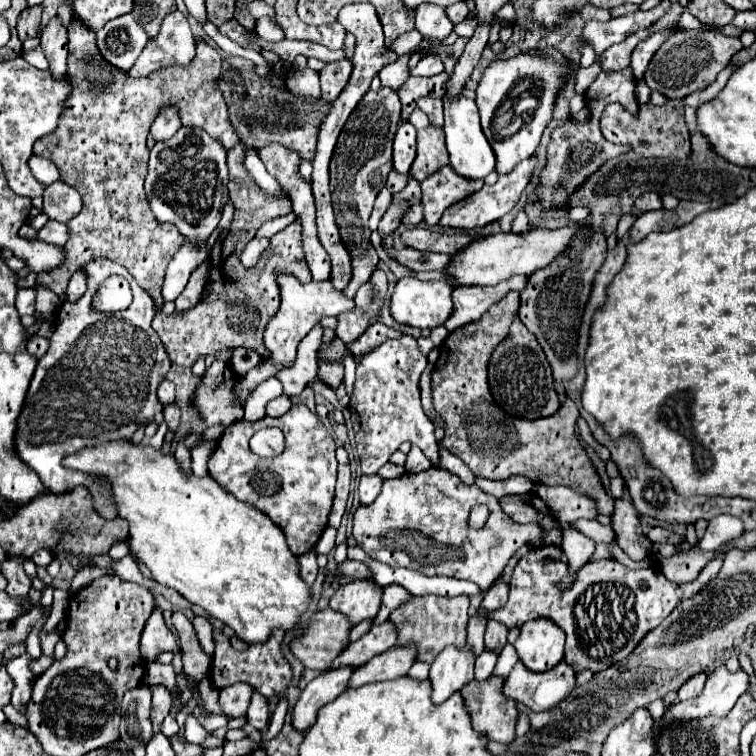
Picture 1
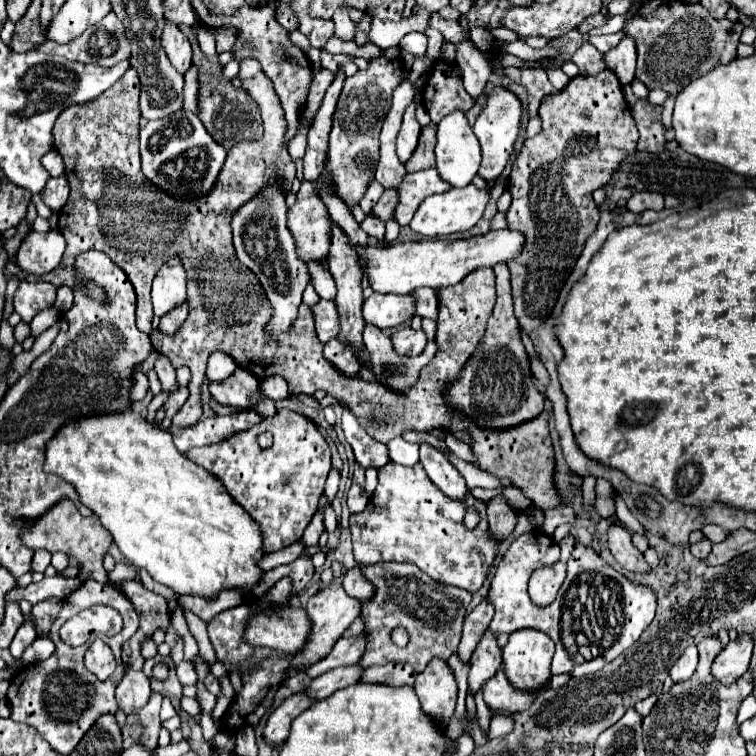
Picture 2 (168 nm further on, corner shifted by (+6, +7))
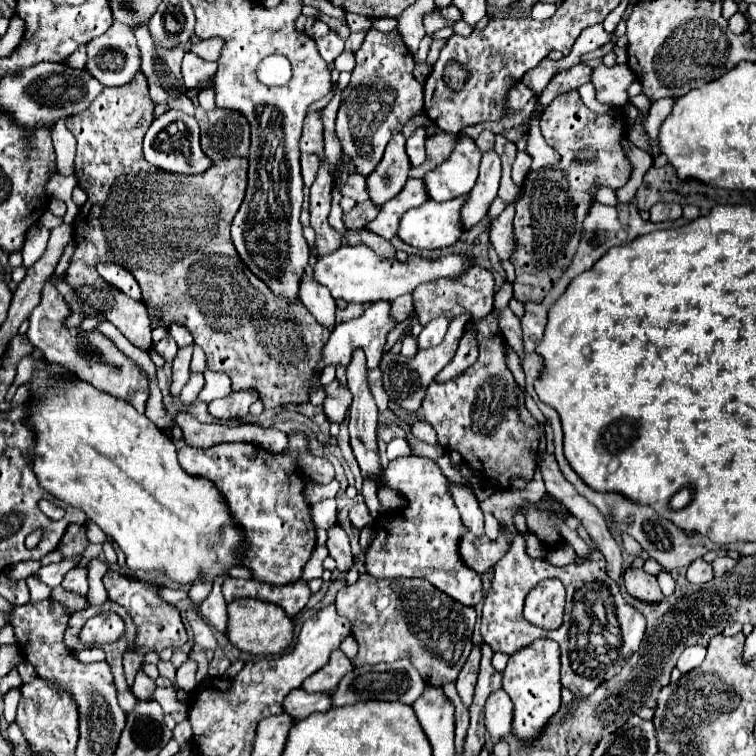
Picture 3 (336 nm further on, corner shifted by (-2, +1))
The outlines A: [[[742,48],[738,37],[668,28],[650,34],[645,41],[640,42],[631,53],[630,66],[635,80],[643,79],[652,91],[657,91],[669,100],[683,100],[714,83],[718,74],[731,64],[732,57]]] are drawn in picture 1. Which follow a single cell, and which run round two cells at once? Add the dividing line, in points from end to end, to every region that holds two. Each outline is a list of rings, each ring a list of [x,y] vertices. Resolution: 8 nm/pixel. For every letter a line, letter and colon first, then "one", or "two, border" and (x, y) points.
A: two, border (676, 29), (650, 58), (643, 72), (643, 78)

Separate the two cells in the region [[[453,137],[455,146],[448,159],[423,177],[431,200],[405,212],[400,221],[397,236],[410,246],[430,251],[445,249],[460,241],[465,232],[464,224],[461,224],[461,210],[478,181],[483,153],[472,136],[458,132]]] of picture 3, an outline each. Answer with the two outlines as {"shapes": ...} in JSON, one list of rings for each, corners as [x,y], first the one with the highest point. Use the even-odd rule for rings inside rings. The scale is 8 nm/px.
{"shapes":[[[[462,132],[453,137],[455,146],[448,159],[423,177],[429,198],[438,203],[469,195],[478,181],[483,153],[476,140]]],[[[469,195],[458,196],[440,203],[430,200],[424,202],[422,206],[408,210],[402,216],[397,236],[410,246],[430,251],[454,245],[460,241],[460,236],[465,232],[464,224],[461,224],[461,210],[468,197]]]]}

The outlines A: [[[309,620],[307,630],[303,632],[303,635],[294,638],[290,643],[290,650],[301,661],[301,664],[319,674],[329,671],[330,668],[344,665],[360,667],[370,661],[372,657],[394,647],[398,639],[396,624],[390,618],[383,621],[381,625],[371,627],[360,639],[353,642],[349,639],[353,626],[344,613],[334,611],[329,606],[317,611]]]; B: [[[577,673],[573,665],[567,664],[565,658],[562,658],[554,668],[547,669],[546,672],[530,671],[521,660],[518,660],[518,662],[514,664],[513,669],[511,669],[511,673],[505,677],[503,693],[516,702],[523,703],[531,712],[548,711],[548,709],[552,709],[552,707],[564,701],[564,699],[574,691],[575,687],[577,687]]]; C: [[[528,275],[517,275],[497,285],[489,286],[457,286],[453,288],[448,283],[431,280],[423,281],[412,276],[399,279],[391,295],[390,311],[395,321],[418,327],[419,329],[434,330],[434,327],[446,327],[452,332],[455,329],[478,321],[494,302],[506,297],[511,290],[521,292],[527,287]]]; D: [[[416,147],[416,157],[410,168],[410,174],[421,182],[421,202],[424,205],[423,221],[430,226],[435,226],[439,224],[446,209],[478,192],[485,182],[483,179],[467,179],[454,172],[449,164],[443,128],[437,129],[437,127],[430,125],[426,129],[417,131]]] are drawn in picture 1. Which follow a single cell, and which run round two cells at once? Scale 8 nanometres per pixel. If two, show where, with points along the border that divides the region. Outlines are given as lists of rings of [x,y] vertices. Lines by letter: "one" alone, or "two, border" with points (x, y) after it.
A: two, border (350, 641), (333, 660), (330, 665), (331, 667)
B: one
C: two, border (453, 288), (451, 290), (453, 310), (443, 325)
D: two, border (448, 164), (443, 164), (420, 181)

